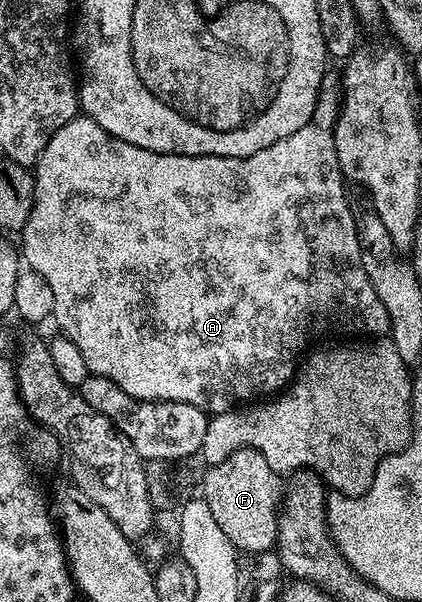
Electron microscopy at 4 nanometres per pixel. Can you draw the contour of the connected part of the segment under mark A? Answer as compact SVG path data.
M80 113L66 125L62 125L62 129L58 129L58 133L54 133L54 137L50 137L46 149L42 149L42 157L35 165L34 174L36 176L36 200L32 210L32 223L35 226L52 227L52 231L32 231L33 229L28 229L23 232L23 262L31 270L38 272L42 277L46 277L46 282L50 284L50 289L54 293L52 319L54 323L60 326L58 328L59 334L64 335L70 341L74 341L74 345L78 345L82 357L86 357L86 365L89 372L114 381L118 385L118 389L126 389L126 393L130 393L130 397L145 399L146 401L189 403L198 409L202 409L209 416L220 415L223 411L230 411L237 405L244 405L249 401L260 401L265 397L275 396L277 392L287 387L298 366L298 360L301 358L300 350L307 343L312 343L315 339L322 338L323 335L384 337L389 334L390 328L388 326L386 305L382 305L378 293L374 293L374 285L370 285L370 277L362 265L360 242L356 232L357 216L355 214L352 215L351 209L348 208L348 195L344 192L346 180L344 174L340 171L338 149L334 149L334 137L331 130L327 126L324 128L319 121L302 125L302 129L298 129L298 133L290 133L290 137L282 137L282 141L274 141L274 145L266 145L266 149L258 149L258 153L254 153L250 157L235 159L234 157L218 157L217 155L163 155L162 153L154 153L150 149L142 149L138 145L130 145L130 141L122 141L118 137L106 133L106 129L102 129L102 125L98 125L87 115Z

